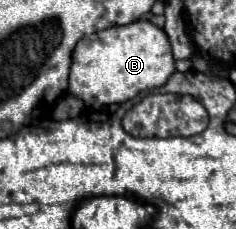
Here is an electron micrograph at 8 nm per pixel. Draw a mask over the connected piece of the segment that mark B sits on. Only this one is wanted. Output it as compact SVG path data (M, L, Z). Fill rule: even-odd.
M136 20L126 26L108 26L78 40L72 52L68 92L88 108L94 108L96 98L96 110L100 110L108 104L122 104L142 90L162 86L174 70L174 56L164 30L148 20Z

